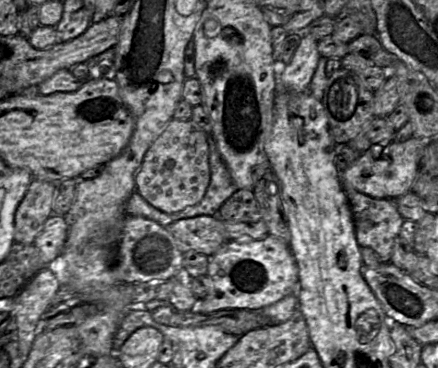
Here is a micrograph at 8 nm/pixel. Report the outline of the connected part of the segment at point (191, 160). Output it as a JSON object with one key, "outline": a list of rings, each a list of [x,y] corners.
{"outline":[[[172,119],[147,150],[136,174],[136,192],[150,205],[171,214],[198,204],[210,183],[208,134],[191,119]]]}

